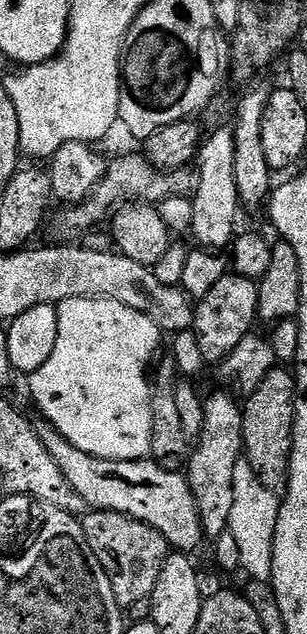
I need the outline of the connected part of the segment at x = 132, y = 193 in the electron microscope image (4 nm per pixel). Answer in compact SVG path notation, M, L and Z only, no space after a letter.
M131 152L128 156L119 156L107 165L107 173L103 181L93 190L93 194L85 202L68 207L63 216L63 224L71 232L87 232L95 228L103 219L110 217L120 206L128 202L142 202L157 206L169 196L190 197L194 193L197 176L194 171L179 168L176 172L160 172L147 161L146 155Z

